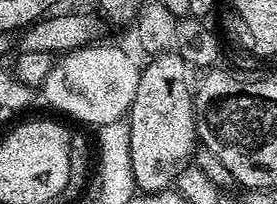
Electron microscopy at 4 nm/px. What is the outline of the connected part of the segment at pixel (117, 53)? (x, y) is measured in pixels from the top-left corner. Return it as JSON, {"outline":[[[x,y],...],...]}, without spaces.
{"outline":[[[80,47],[61,54],[53,62],[42,88],[45,99],[56,111],[81,119],[84,123],[121,122],[131,112],[134,93],[138,89],[141,68],[120,47]]]}

